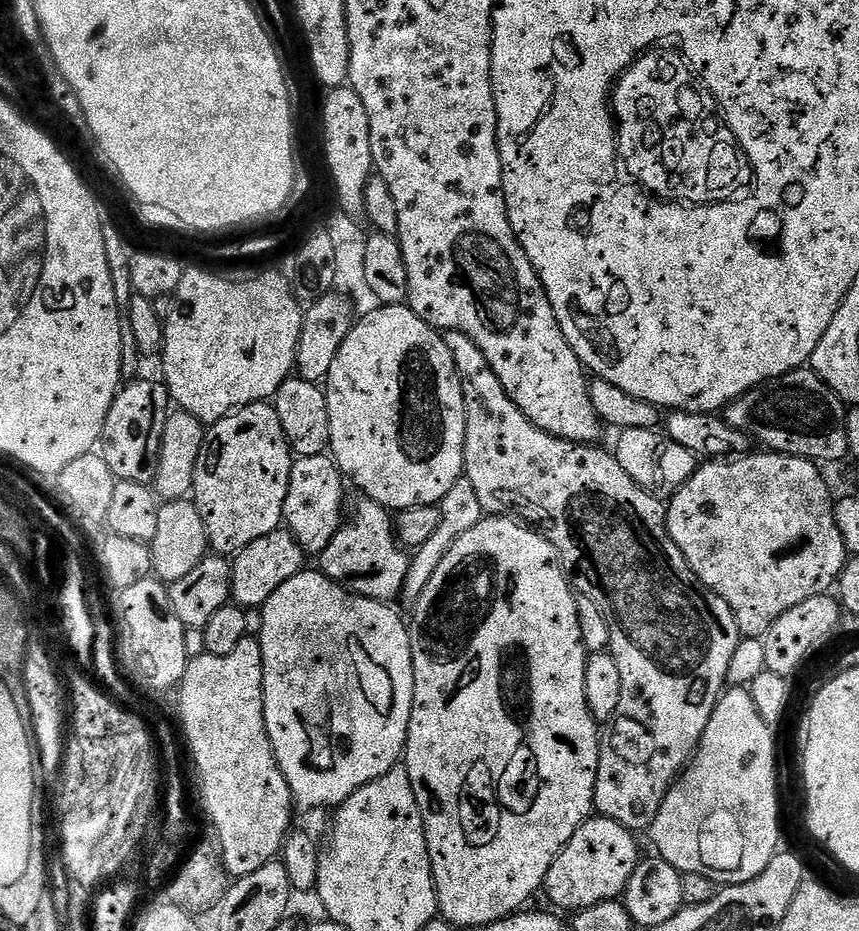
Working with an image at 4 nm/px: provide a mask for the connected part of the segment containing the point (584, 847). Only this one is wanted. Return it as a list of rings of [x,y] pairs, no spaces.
[[[593,815],[576,831],[574,838],[570,838],[554,866],[550,866],[550,874],[546,874],[542,892],[548,895],[551,907],[561,908],[556,909],[561,913],[575,914],[581,908],[623,897],[626,884],[642,859],[636,840],[637,837],[618,822]]]

